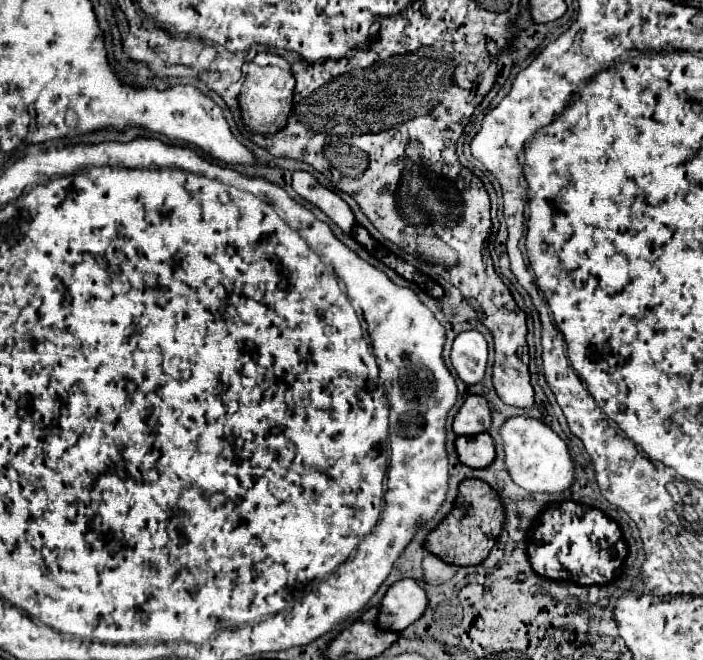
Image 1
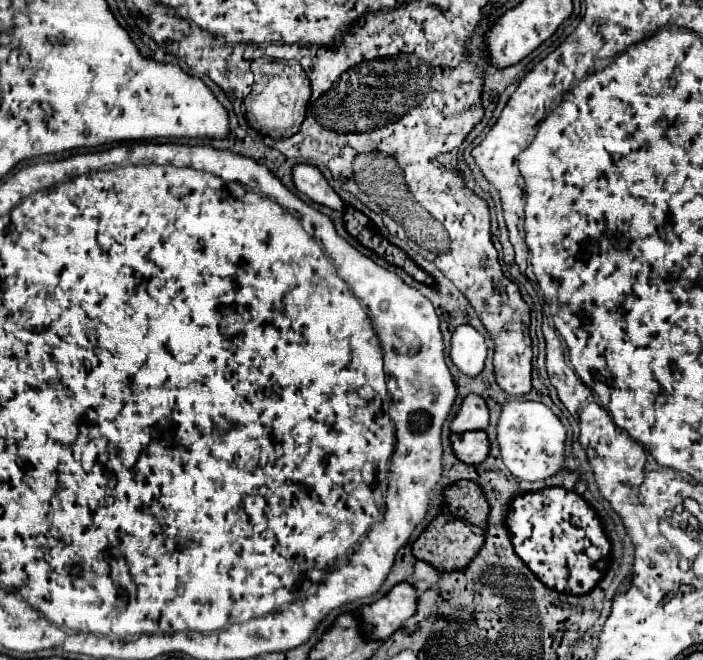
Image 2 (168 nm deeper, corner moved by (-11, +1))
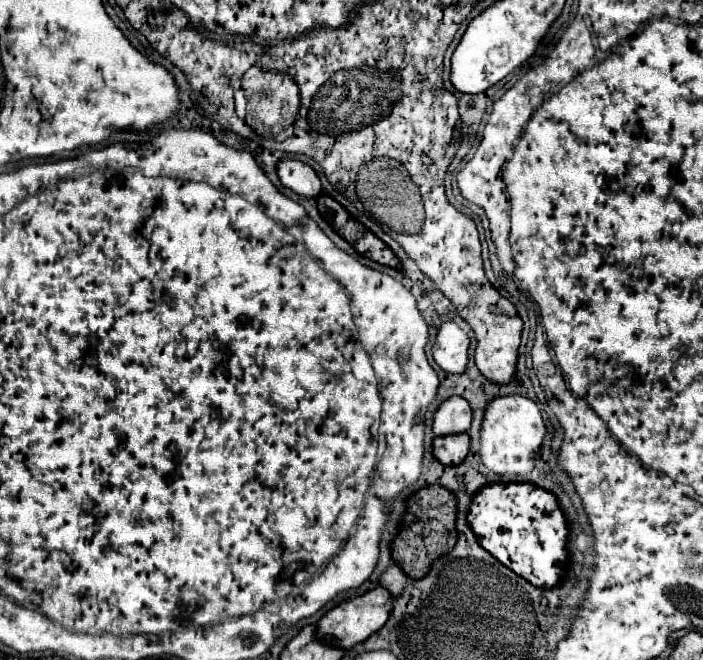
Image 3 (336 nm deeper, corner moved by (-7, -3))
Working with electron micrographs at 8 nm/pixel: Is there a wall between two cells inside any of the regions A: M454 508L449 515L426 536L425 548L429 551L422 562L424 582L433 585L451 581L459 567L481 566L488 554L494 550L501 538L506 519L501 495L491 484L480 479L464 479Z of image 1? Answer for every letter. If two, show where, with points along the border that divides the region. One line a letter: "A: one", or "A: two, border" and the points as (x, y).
A: two, border (429, 552), (436, 554), (446, 562), (459, 566)

